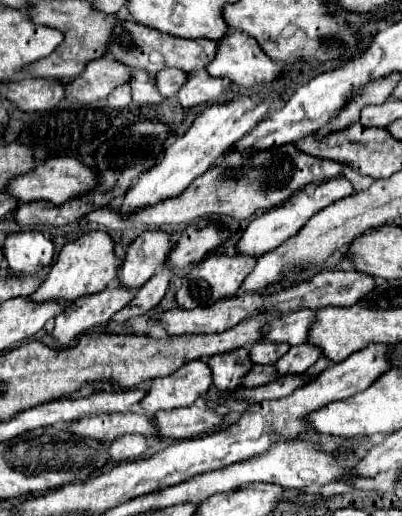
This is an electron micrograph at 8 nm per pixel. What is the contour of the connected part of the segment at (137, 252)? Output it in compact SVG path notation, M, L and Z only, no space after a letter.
M146 231L128 245L124 263L118 271L118 283L126 289L140 289L152 275L156 275L170 253L170 235L162 231Z

